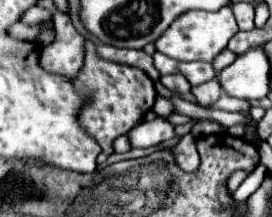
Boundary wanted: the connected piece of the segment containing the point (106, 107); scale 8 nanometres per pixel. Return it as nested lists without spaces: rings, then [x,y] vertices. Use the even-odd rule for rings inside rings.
[[[87,40],[85,50],[87,50],[85,66],[77,74],[79,76],[77,84],[83,88],[85,94],[91,94],[93,100],[83,108],[79,120],[83,128],[99,142],[99,146],[103,148],[103,154],[111,156],[113,140],[125,134],[127,130],[131,130],[133,124],[153,108],[157,92],[155,92],[155,86],[151,84],[151,78],[141,68],[113,64],[111,60],[103,60],[97,54],[97,46],[93,40]]]

